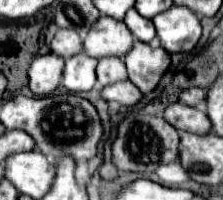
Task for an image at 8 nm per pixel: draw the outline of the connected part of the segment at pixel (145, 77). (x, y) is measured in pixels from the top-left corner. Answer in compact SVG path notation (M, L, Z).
M135 40L131 50L125 54L123 62L127 66L129 80L143 94L147 94L159 84L163 72L167 70L167 66L169 66L169 52L165 52L163 48L155 48L151 44Z

